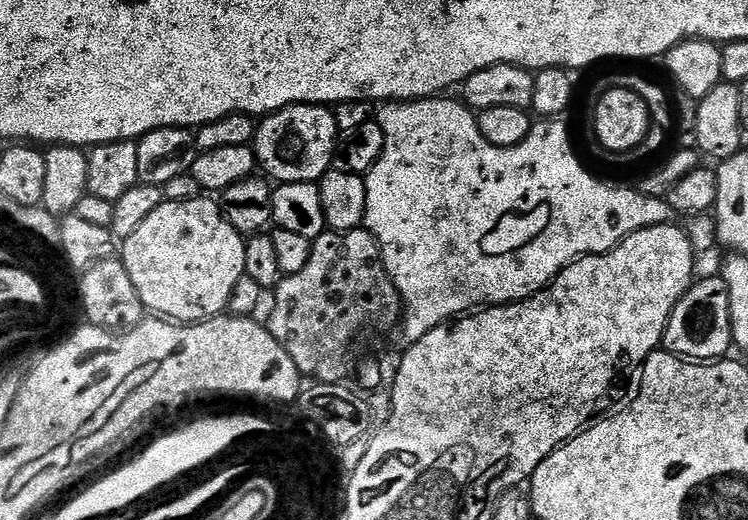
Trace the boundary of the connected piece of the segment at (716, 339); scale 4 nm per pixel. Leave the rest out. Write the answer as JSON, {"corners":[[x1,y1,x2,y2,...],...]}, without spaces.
{"corners":[[697,279,692,287,685,290,682,294,682,298,678,298,678,302,670,314,662,341,663,351,670,352,673,356,678,356,693,362,711,362,713,360,727,357,729,355,728,348,731,349,732,347,732,331,730,330,730,298,726,294,726,286,724,285,723,279]]}

